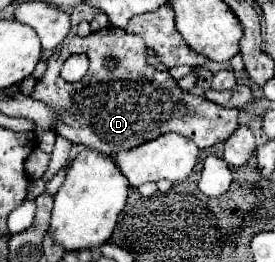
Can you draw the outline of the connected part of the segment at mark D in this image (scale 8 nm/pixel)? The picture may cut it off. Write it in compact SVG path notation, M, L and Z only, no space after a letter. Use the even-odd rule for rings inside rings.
M114 27L94 31L88 37L72 37L72 41L66 41L62 49L48 59L48 69L34 85L32 97L50 105L54 111L62 111L58 113L58 125L54 127L58 135L108 155L134 149L136 145L142 145L170 131L180 133L192 139L200 149L206 149L218 141L226 141L240 125L236 107L220 107L206 97L182 91L168 71L148 65L146 43L142 37ZM74 53L88 55L88 77L80 83L66 83L60 77L60 69L68 55ZM108 59L114 59L116 67L108 67ZM116 83L120 83L122 89L114 89L112 85ZM88 85L94 85L94 93L80 93Z

